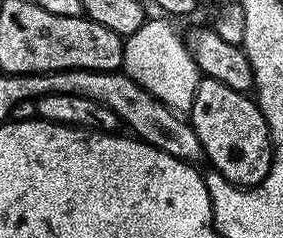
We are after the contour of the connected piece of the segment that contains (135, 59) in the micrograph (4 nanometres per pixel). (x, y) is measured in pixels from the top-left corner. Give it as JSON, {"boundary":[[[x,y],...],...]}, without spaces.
{"boundary":[[[146,17],[145,23],[134,34],[125,38],[125,51],[121,61],[123,73],[143,88],[147,88],[147,92],[167,104],[167,108],[187,112],[193,106],[195,92],[203,75],[191,56],[183,34],[172,26],[174,23],[168,17],[156,17]]]}

